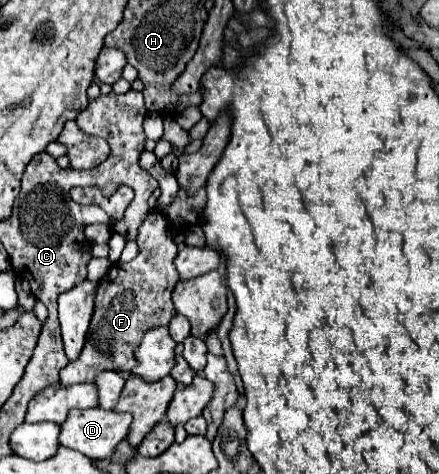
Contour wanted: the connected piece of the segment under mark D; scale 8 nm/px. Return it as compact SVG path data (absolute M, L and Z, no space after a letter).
M101 408L71 410L67 420L61 424L59 440L61 440L61 446L79 450L89 458L109 458L109 454L113 454L113 450L119 446L119 442L127 438L131 420L133 420L131 414L115 412L115 410L101 410Z

